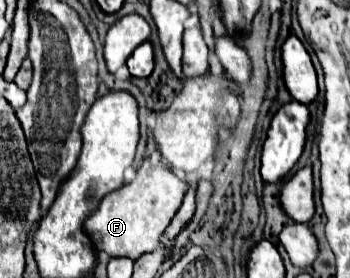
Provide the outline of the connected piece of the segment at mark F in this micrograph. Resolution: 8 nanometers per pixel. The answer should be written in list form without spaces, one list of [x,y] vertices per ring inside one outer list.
[[[145,160],[137,170],[135,180],[107,194],[91,214],[91,218],[83,222],[83,228],[97,252],[107,252],[111,258],[137,260],[143,254],[159,248],[159,238],[179,210],[185,188],[187,182],[179,180],[173,170],[167,170],[167,166],[163,166],[163,162],[151,164],[149,160]]]

